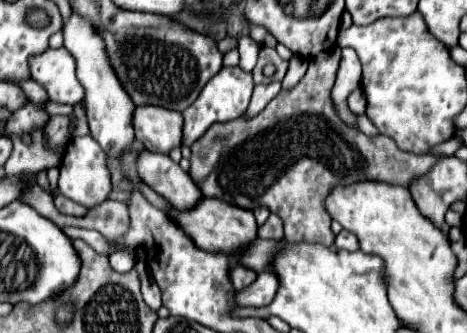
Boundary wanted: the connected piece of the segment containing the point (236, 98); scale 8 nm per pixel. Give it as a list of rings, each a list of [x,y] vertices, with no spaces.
[[[224,67],[216,77],[212,77],[204,91],[200,93],[200,97],[196,99],[196,103],[192,103],[192,107],[188,107],[188,111],[184,111],[184,139],[182,145],[190,147],[200,135],[206,133],[206,129],[212,123],[226,123],[232,119],[238,119],[248,103],[250,103],[250,95],[252,95],[254,83],[252,83],[252,73],[244,73],[240,67]]]

